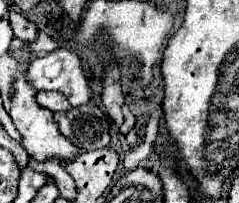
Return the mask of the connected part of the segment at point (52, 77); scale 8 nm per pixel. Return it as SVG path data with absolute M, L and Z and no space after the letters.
M55 49L41 59L33 59L27 69L27 81L37 91L63 93L73 107L91 99L81 59L67 49Z

